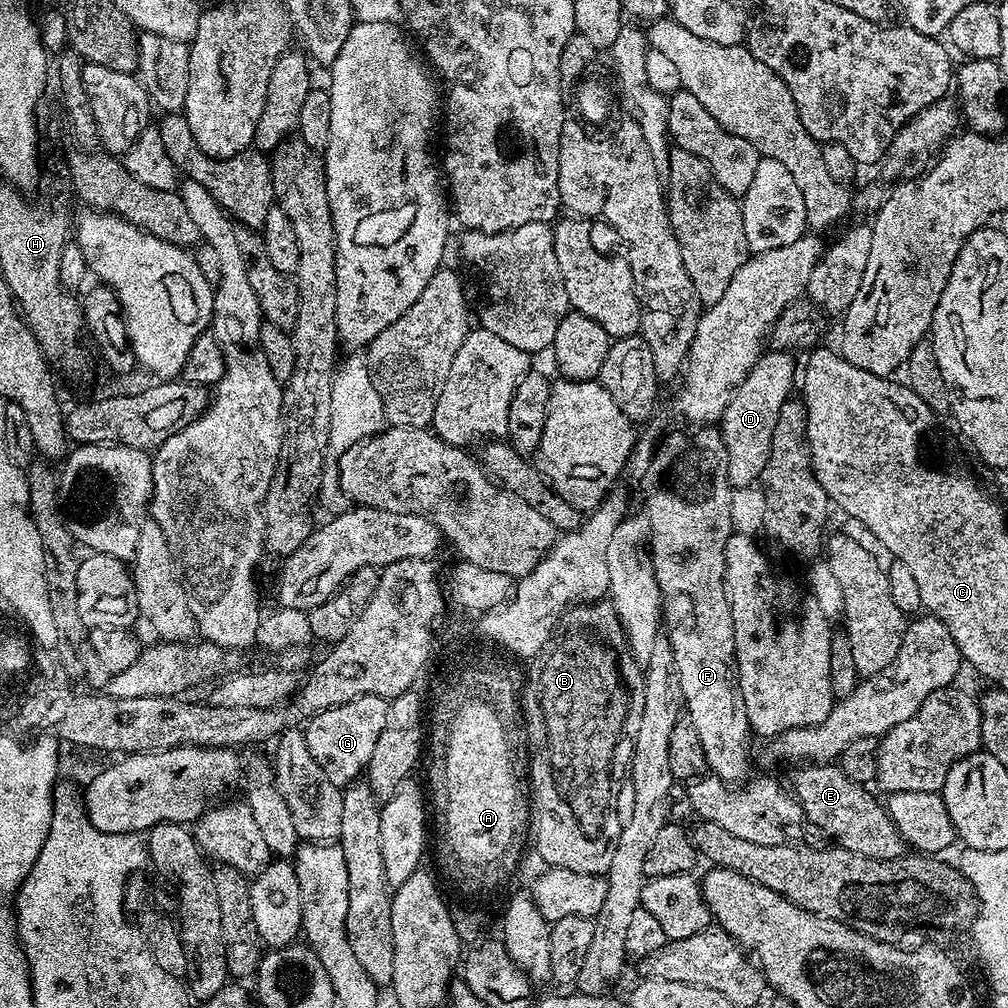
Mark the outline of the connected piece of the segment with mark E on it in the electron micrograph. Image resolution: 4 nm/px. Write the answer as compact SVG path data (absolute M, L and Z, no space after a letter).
M832 762L800 766L795 772L794 795L813 829L821 833L836 832L837 838L840 839L837 840L839 847L854 854L862 854L862 858L896 860L905 855L906 843L903 834L892 821L887 807L881 801L879 804L868 793L869 789L865 785L854 782Z

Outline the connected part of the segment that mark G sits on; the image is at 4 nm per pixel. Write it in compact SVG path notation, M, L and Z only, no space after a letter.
M376 696L354 698L344 705L322 710L303 725L306 746L310 754L314 754L314 762L322 766L322 774L334 782L340 789L348 787L350 782L361 779L367 769L370 758L374 754L374 745L382 730L386 730L388 700Z

